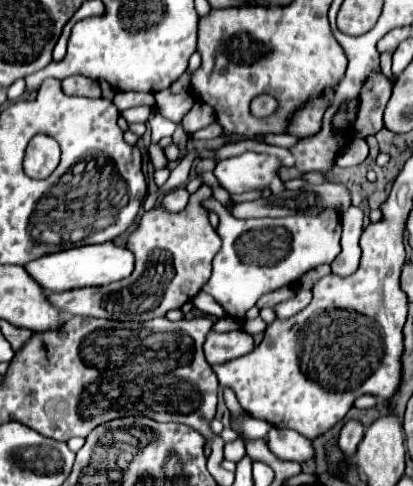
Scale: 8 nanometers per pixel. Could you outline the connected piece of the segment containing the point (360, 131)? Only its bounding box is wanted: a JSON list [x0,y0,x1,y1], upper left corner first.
[354,72,392,138]

